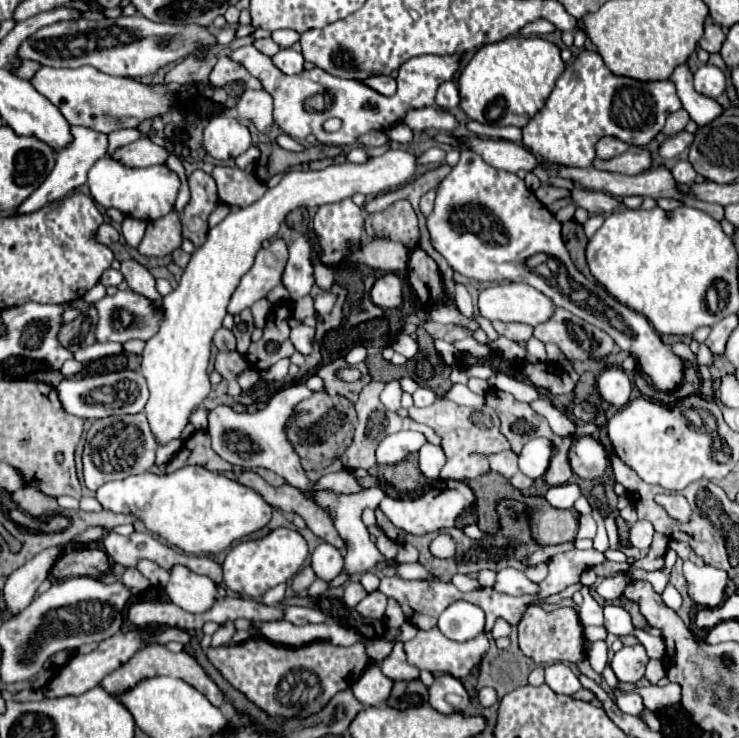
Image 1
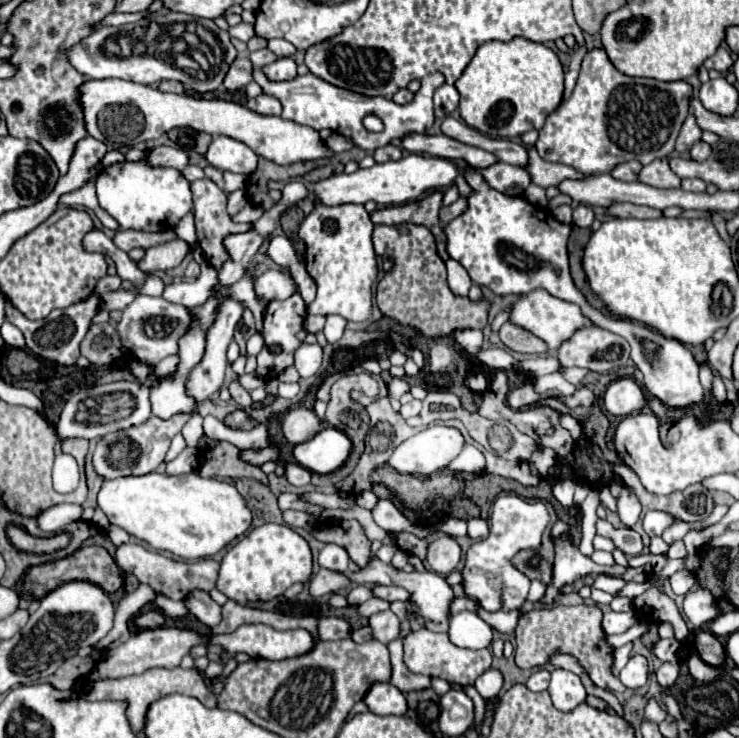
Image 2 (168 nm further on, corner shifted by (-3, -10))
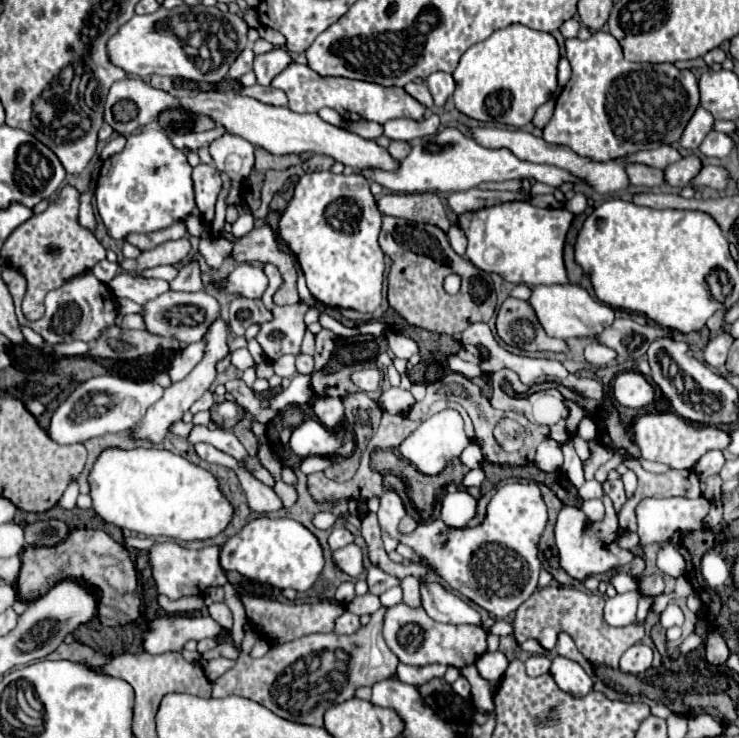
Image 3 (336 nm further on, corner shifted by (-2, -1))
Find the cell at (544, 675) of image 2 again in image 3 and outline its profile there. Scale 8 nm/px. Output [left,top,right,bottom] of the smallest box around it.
[525,655,551,677]

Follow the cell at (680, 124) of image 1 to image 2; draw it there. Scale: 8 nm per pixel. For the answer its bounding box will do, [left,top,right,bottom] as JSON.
[676,114,702,154]

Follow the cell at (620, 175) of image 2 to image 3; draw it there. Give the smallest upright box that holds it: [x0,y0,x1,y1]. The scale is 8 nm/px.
[625,163,663,187]

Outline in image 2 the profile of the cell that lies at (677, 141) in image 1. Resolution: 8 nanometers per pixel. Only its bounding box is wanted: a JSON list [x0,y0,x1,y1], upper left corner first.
[690,142,712,162]

